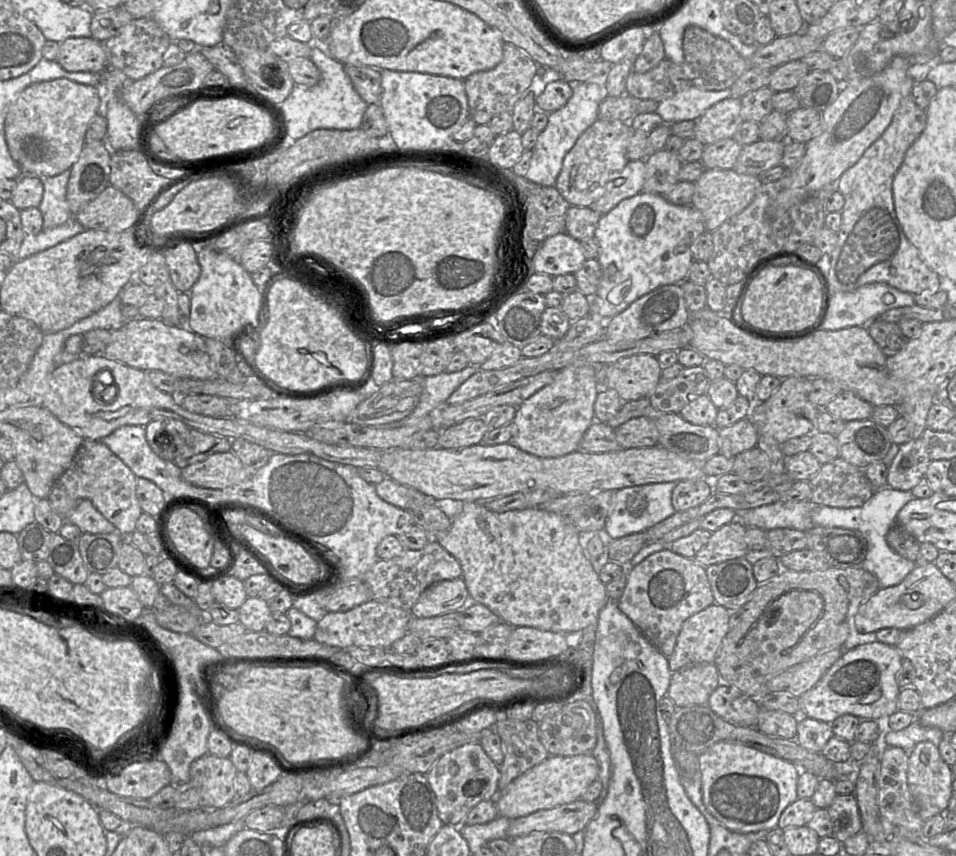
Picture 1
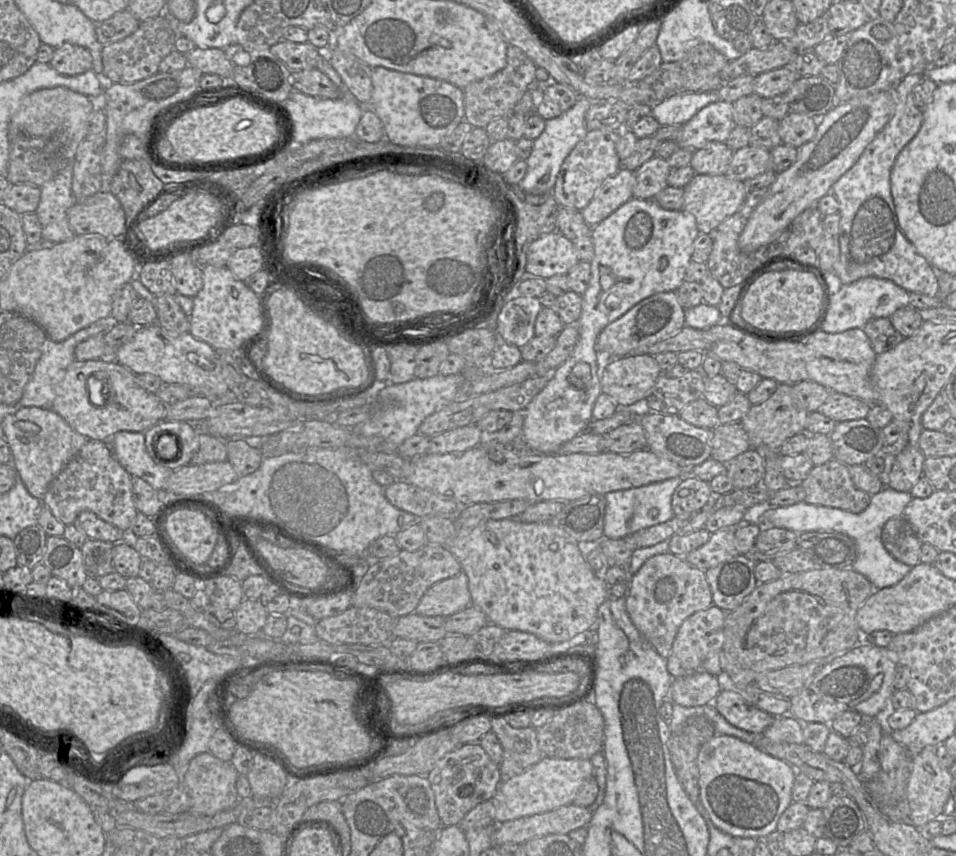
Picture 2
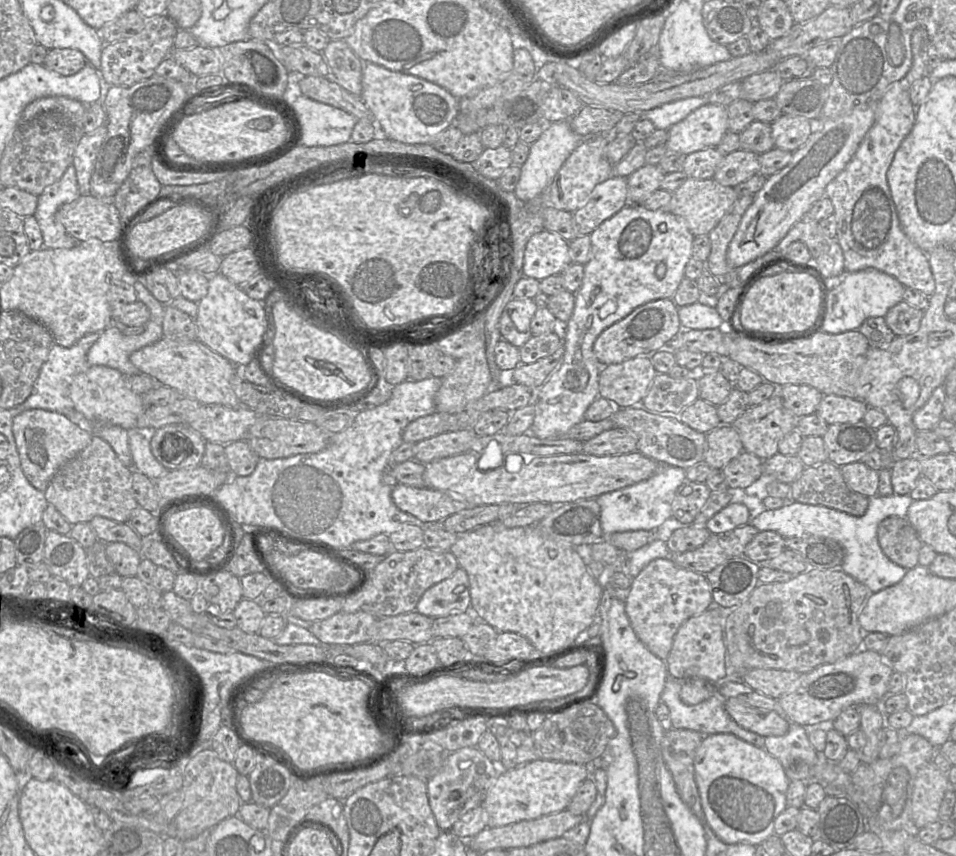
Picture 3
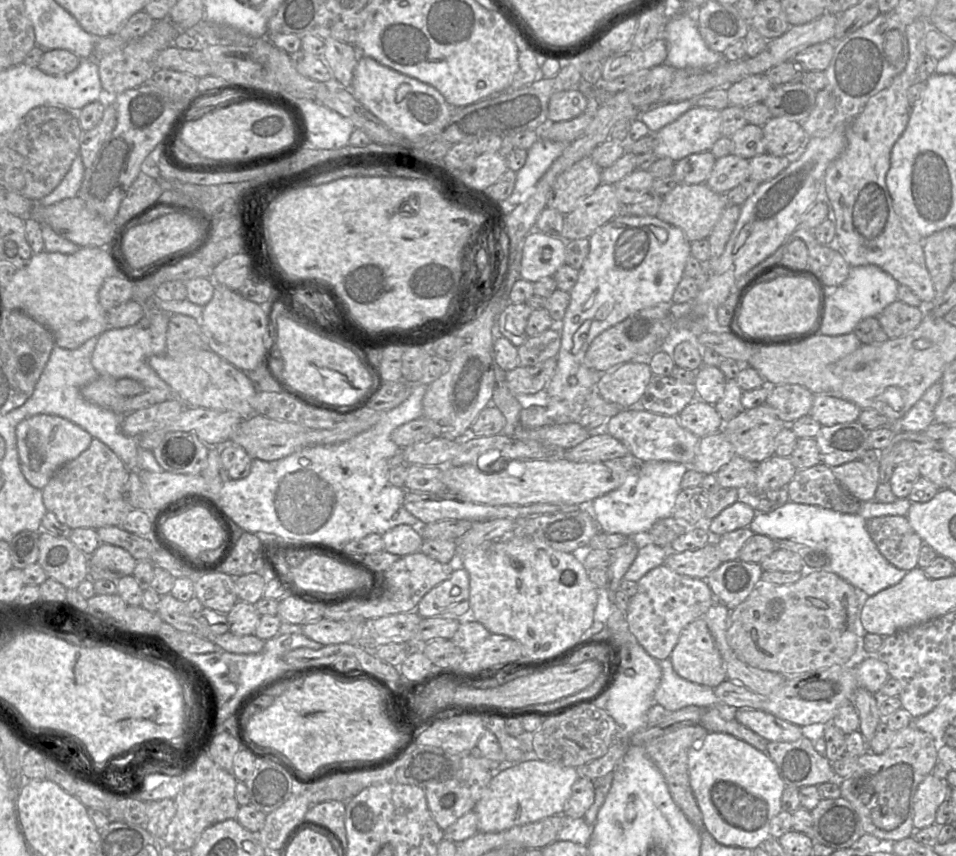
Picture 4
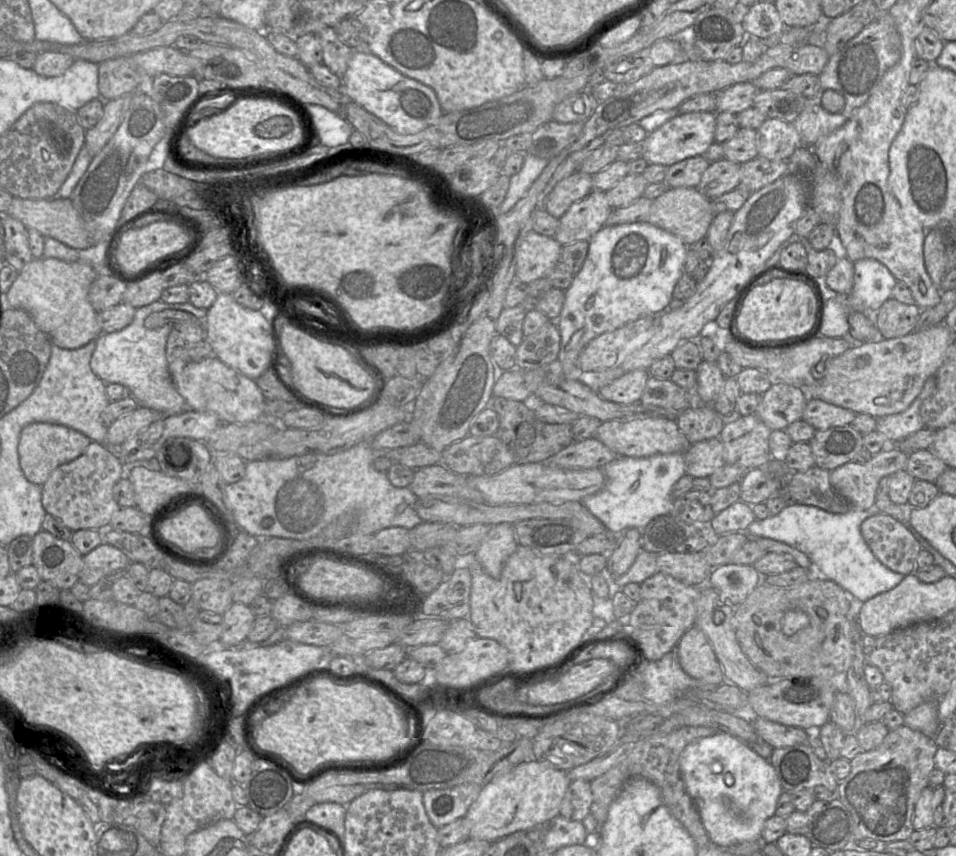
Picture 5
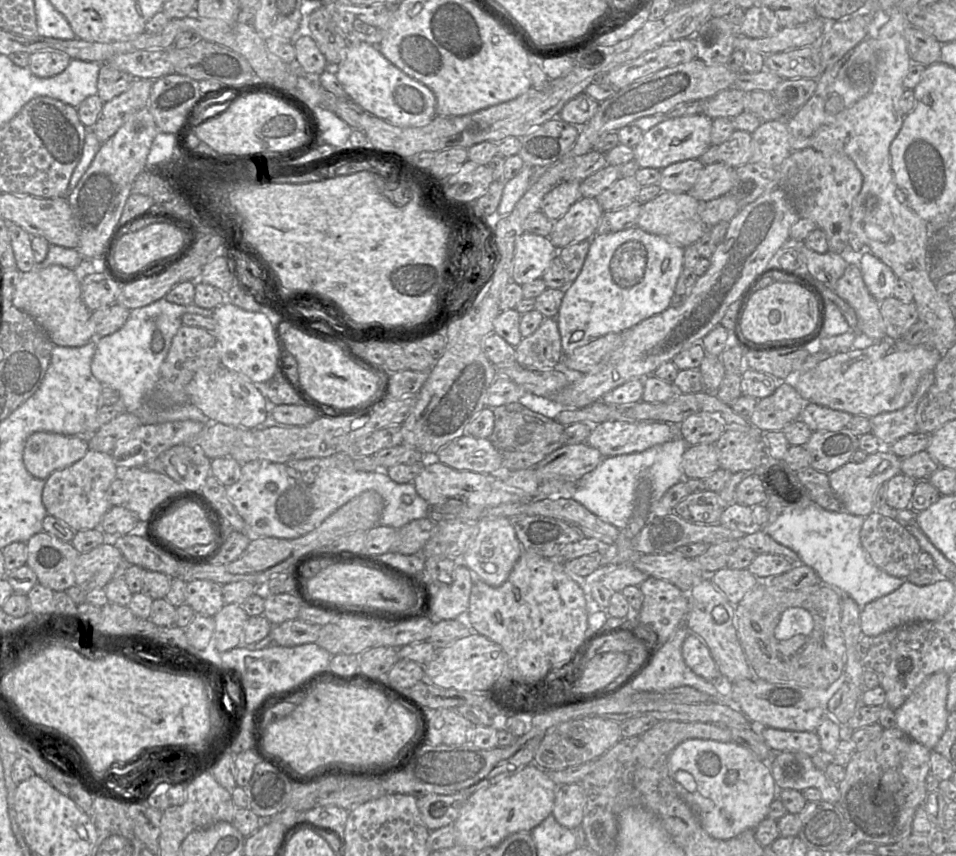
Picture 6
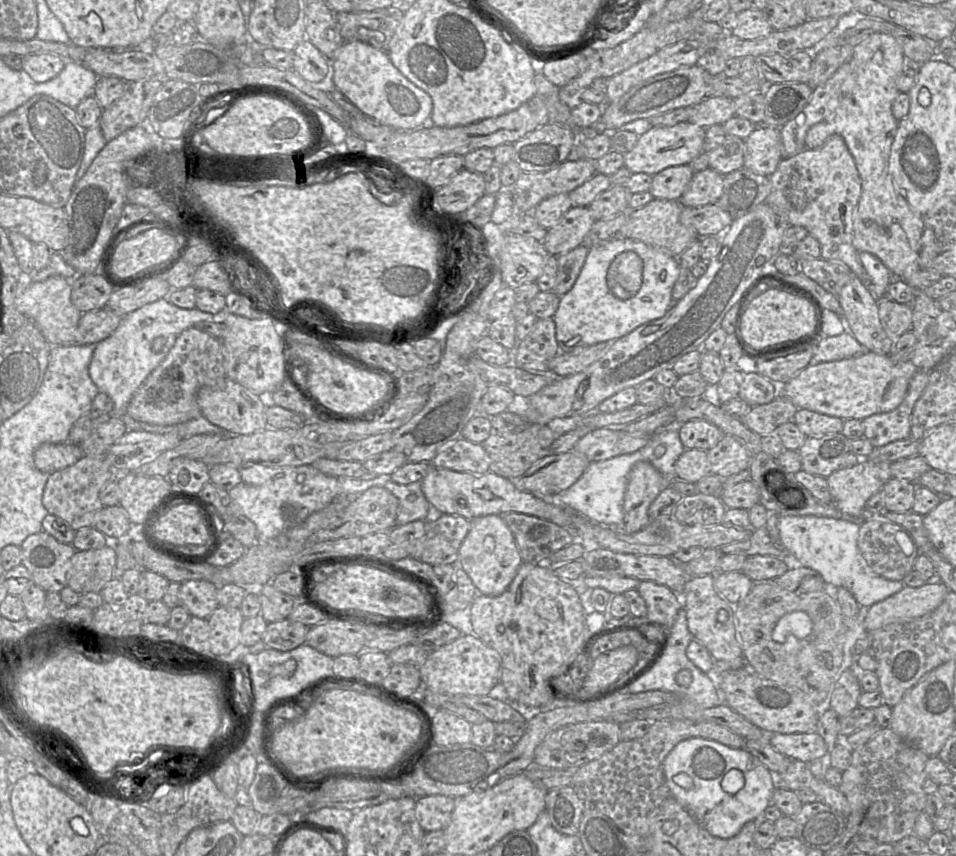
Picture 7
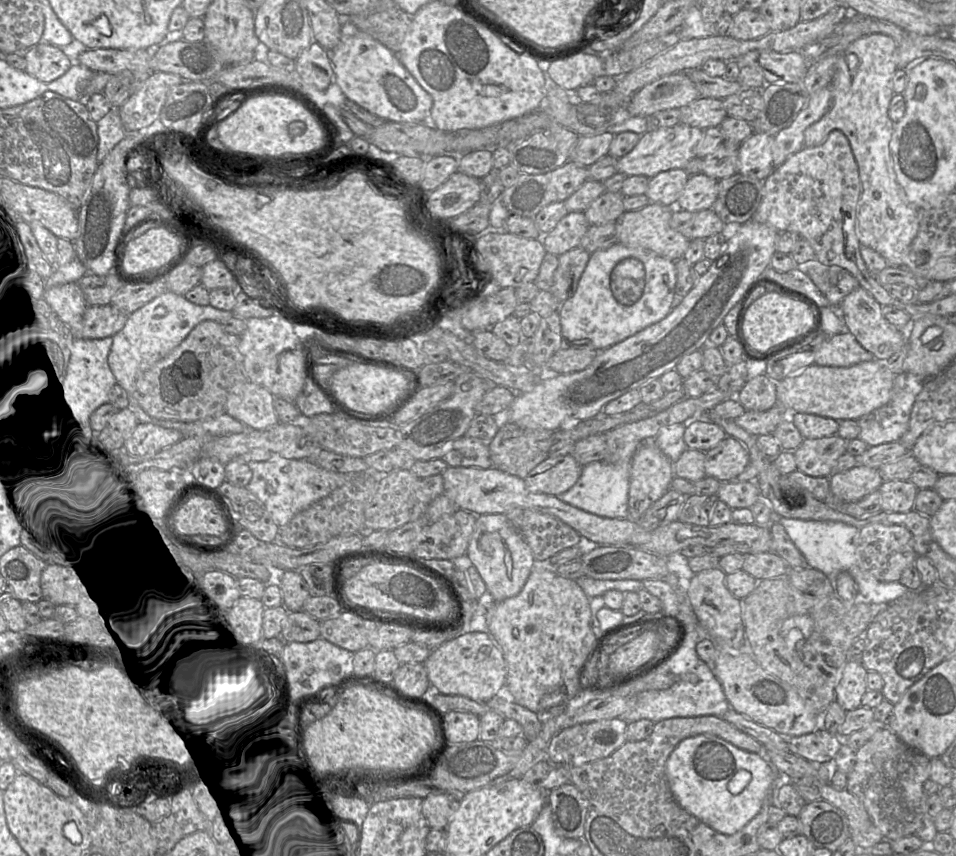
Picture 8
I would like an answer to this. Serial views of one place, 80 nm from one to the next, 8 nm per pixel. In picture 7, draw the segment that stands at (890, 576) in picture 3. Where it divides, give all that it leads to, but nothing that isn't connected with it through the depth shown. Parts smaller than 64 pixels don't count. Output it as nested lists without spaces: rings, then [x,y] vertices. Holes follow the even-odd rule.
[[[813,515],[780,516],[779,545],[794,556],[797,564],[818,572],[833,594],[837,587],[844,587],[862,608],[869,608],[899,592],[906,585],[903,580],[885,579],[869,568],[858,549],[860,524],[859,521]]]

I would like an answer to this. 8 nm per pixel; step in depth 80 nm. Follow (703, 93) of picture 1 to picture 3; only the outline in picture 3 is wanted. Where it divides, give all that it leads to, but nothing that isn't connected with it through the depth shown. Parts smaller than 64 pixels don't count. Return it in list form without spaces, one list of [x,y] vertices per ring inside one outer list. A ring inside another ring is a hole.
[[[706,96],[688,97],[662,104],[642,113],[642,118],[650,120],[656,129],[668,130],[686,118],[691,112],[707,104]]]

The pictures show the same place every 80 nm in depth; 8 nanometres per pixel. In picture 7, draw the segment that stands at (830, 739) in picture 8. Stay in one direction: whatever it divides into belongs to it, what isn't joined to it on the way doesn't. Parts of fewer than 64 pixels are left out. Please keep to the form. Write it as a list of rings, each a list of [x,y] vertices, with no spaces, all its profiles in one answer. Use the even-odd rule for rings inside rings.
[[[816,731],[807,733],[769,734],[769,742],[778,752],[791,758],[809,763],[821,759],[830,752],[823,737]]]

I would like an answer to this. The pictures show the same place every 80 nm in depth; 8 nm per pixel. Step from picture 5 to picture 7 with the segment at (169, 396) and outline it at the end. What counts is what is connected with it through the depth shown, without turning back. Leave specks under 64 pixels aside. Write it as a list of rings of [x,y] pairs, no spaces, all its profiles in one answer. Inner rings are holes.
[[[167,298],[148,303],[125,315],[118,328],[108,338],[96,344],[89,366],[90,376],[98,386],[99,392],[105,392],[113,400],[114,407],[109,413],[110,418],[121,418],[126,425],[126,432],[144,430],[157,434],[177,434],[182,438],[198,434],[228,434],[219,426],[209,422],[203,415],[182,423],[166,425],[135,421],[127,415],[127,407],[136,391],[166,358],[176,339],[184,330],[202,321],[226,324],[226,319],[226,307],[224,311],[212,314],[203,312],[196,307],[192,309],[177,307],[170,303]]]

